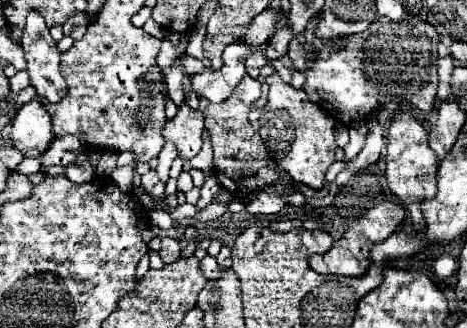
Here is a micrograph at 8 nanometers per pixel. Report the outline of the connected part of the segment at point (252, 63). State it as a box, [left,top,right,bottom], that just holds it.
[245,52,269,78]

